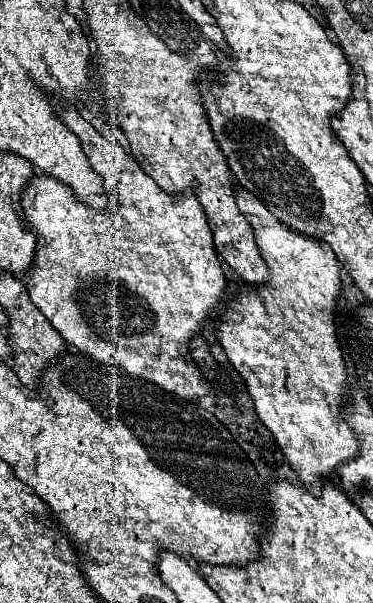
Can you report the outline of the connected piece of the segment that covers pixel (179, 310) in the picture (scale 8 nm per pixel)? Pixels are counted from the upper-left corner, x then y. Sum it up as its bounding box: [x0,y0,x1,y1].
[20,97,226,399]

